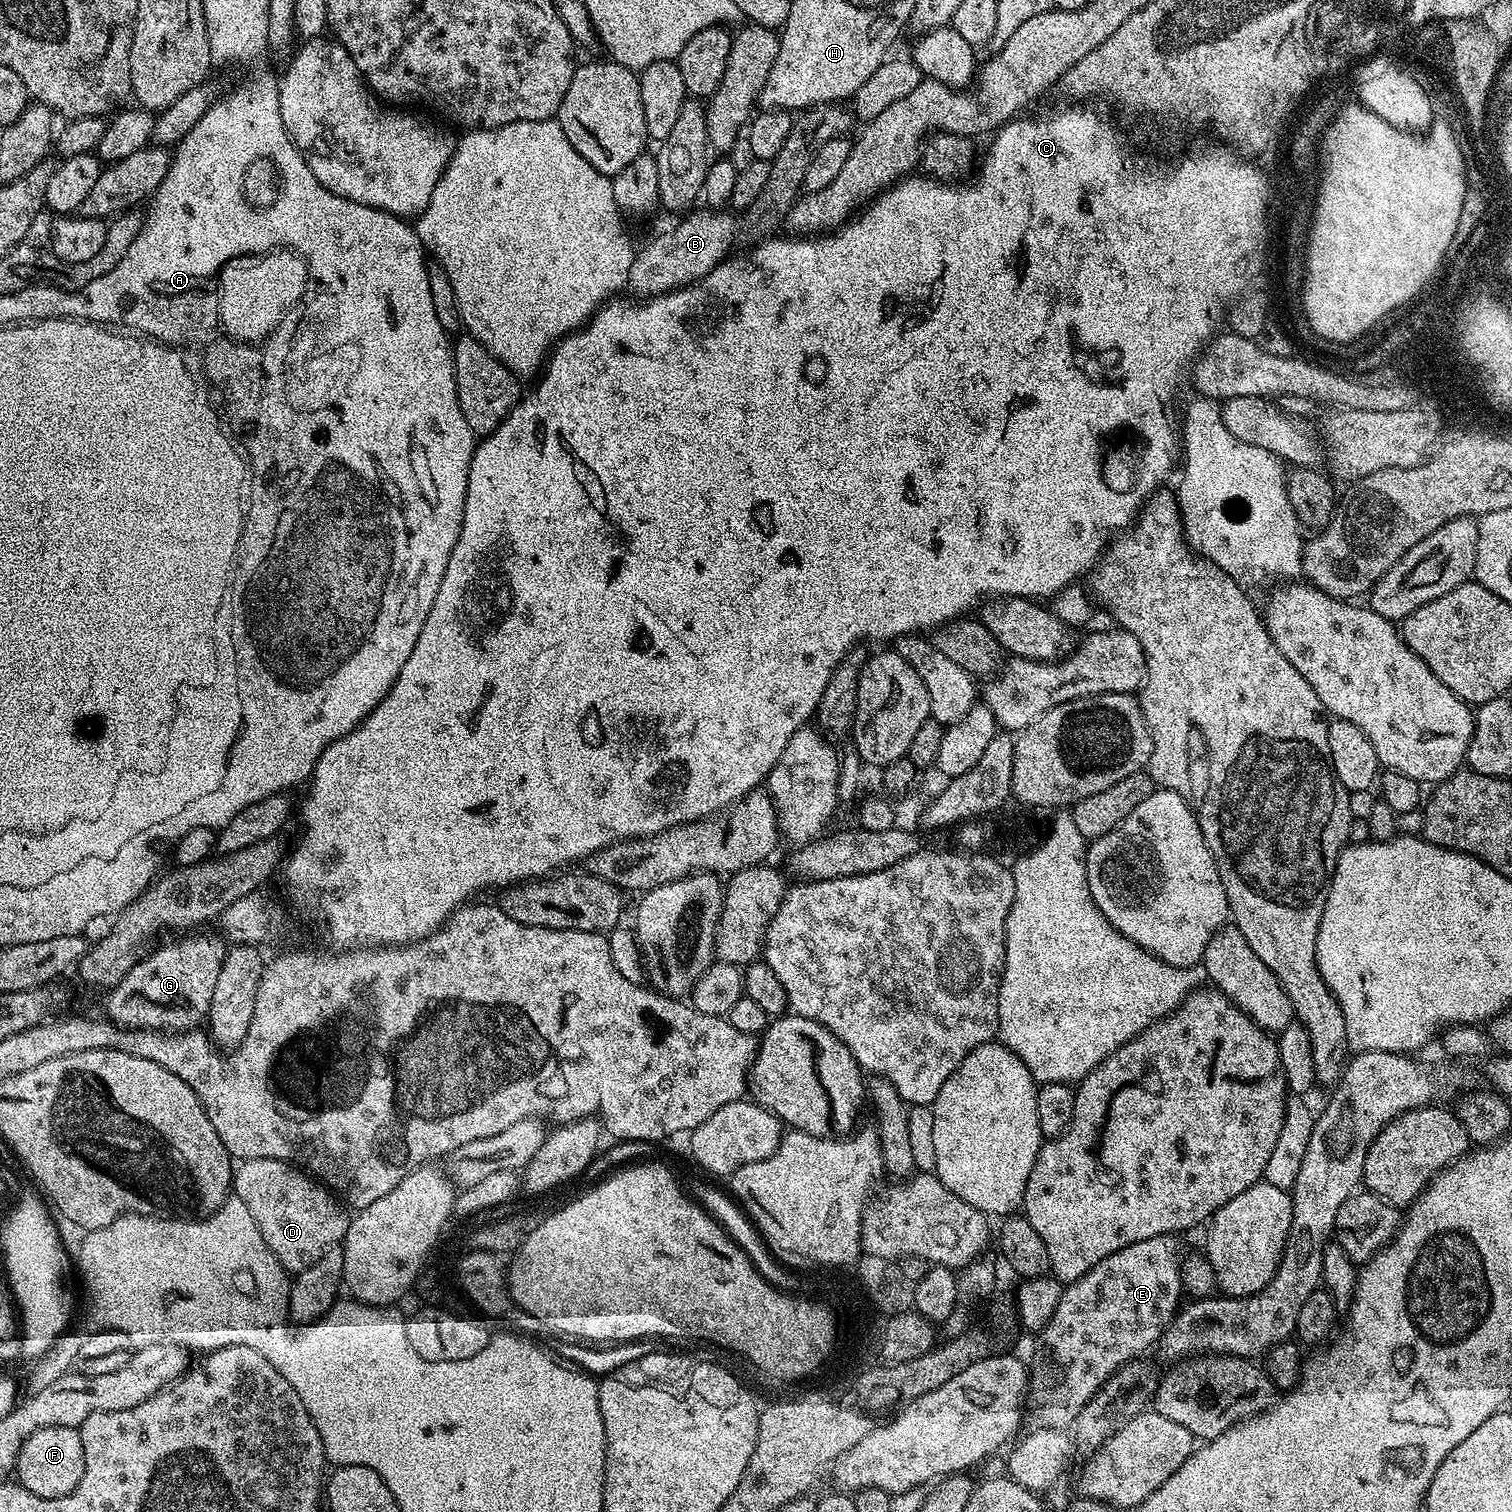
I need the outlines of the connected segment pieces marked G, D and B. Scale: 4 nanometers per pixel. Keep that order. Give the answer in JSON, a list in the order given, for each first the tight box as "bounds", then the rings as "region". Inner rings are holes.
[{"bounds":[107,934,226,1034],"region":[[[196,934],[185,935],[188,936],[185,940],[168,944],[165,948],[157,947],[137,962],[122,982],[107,993],[107,1019],[122,1028],[150,1028],[169,1034],[199,1029],[208,1019],[210,998],[214,998],[214,986],[222,970],[226,944],[219,935],[192,935]]]},{"bounds":[234,1158,349,1274],"region":[[[254,1158],[237,1163],[234,1168],[234,1195],[246,1202],[266,1246],[278,1258],[284,1271],[295,1274],[314,1266],[326,1250],[343,1241],[349,1213],[345,1205],[307,1171],[286,1160]]]},{"bounds":[627,206,738,297],"region":[[[707,206],[701,209],[701,212],[689,211],[683,218],[677,219],[680,221],[669,232],[654,237],[644,249],[641,247],[637,251],[627,283],[629,289],[637,292],[637,297],[660,296],[698,282],[729,255],[732,242],[738,238],[737,217],[732,217],[733,213],[728,210],[713,210]]]}]

